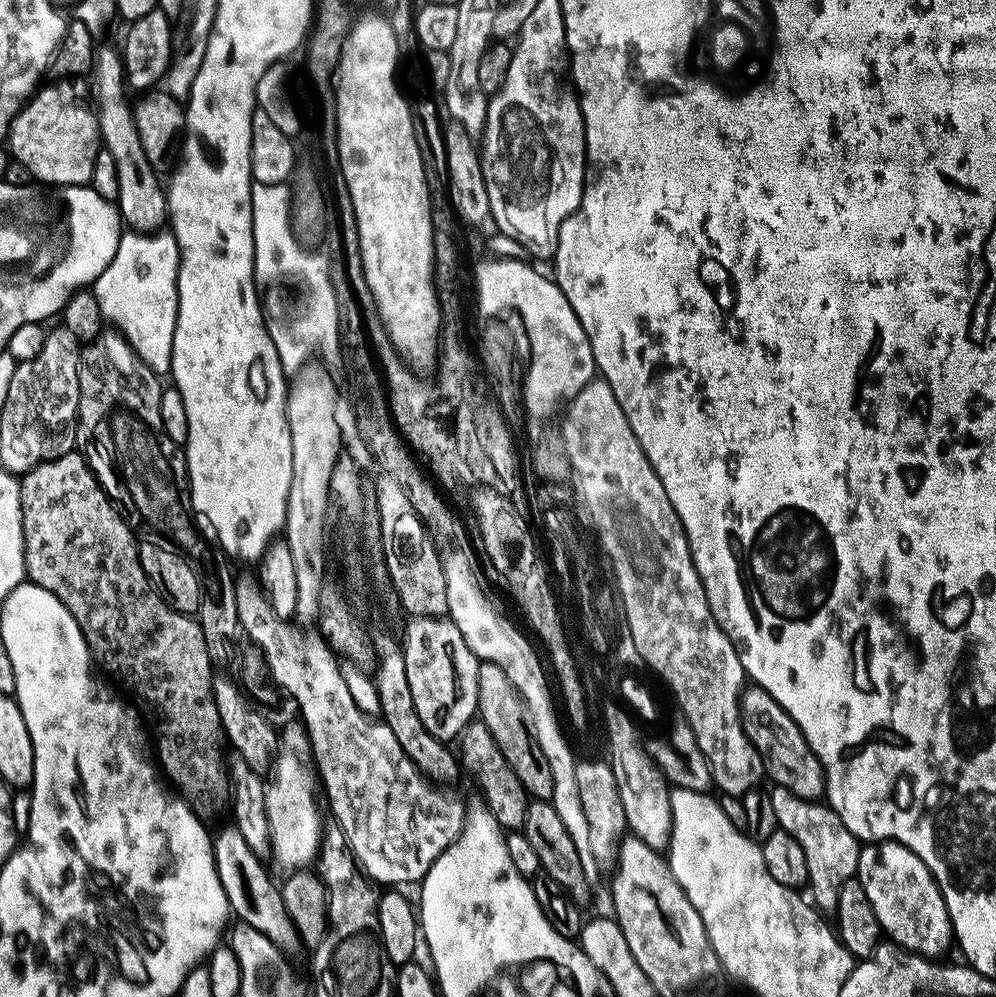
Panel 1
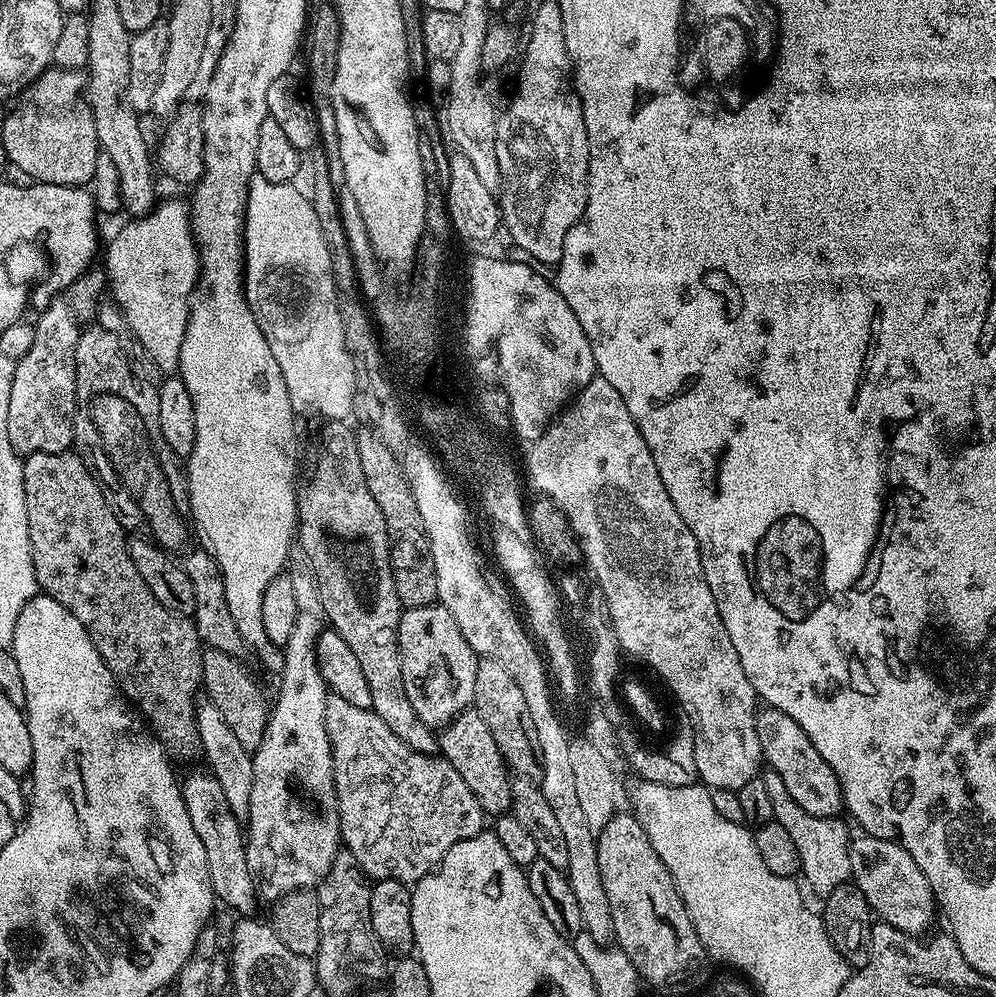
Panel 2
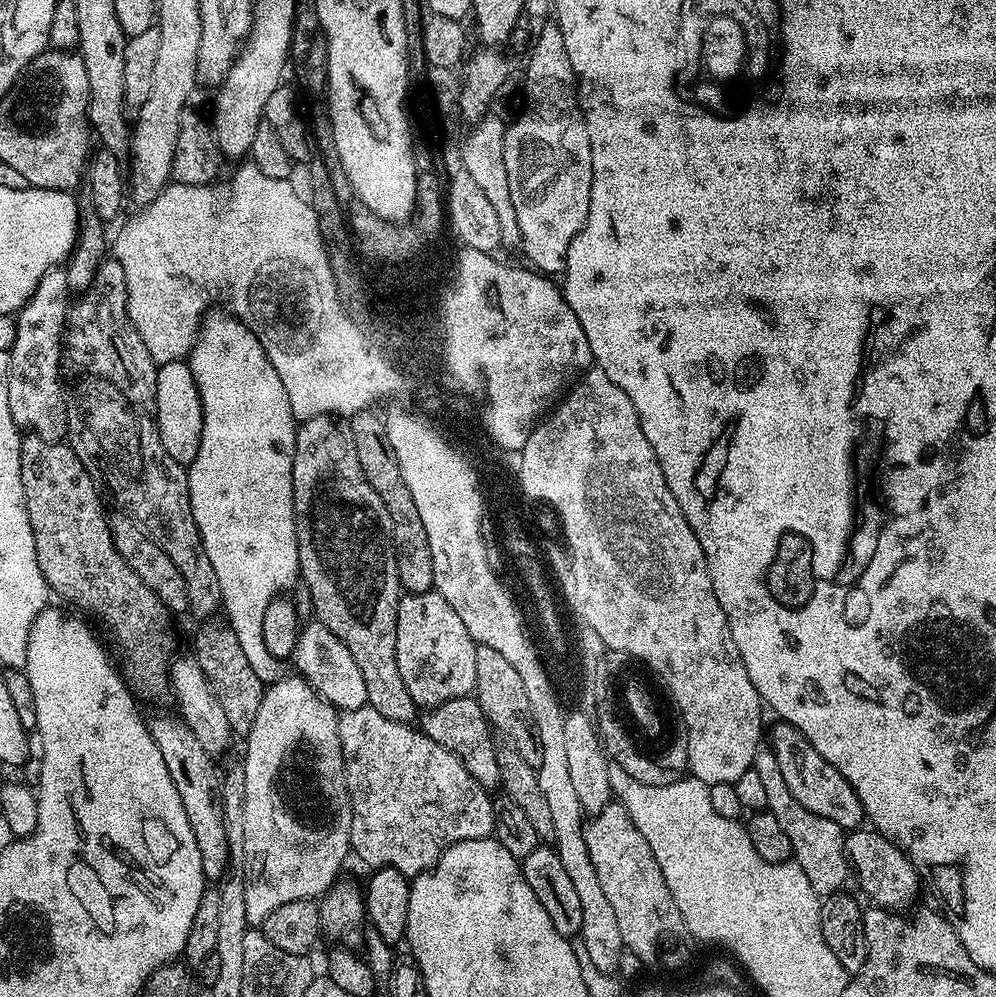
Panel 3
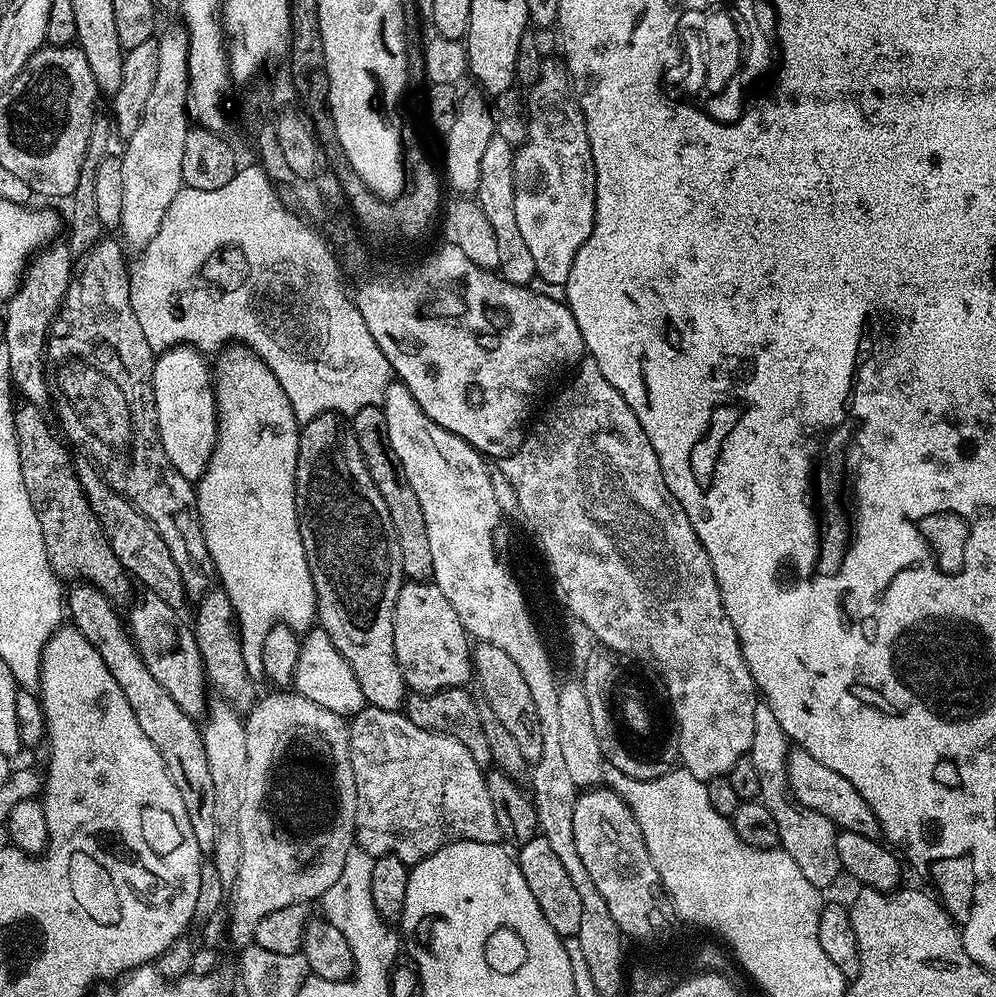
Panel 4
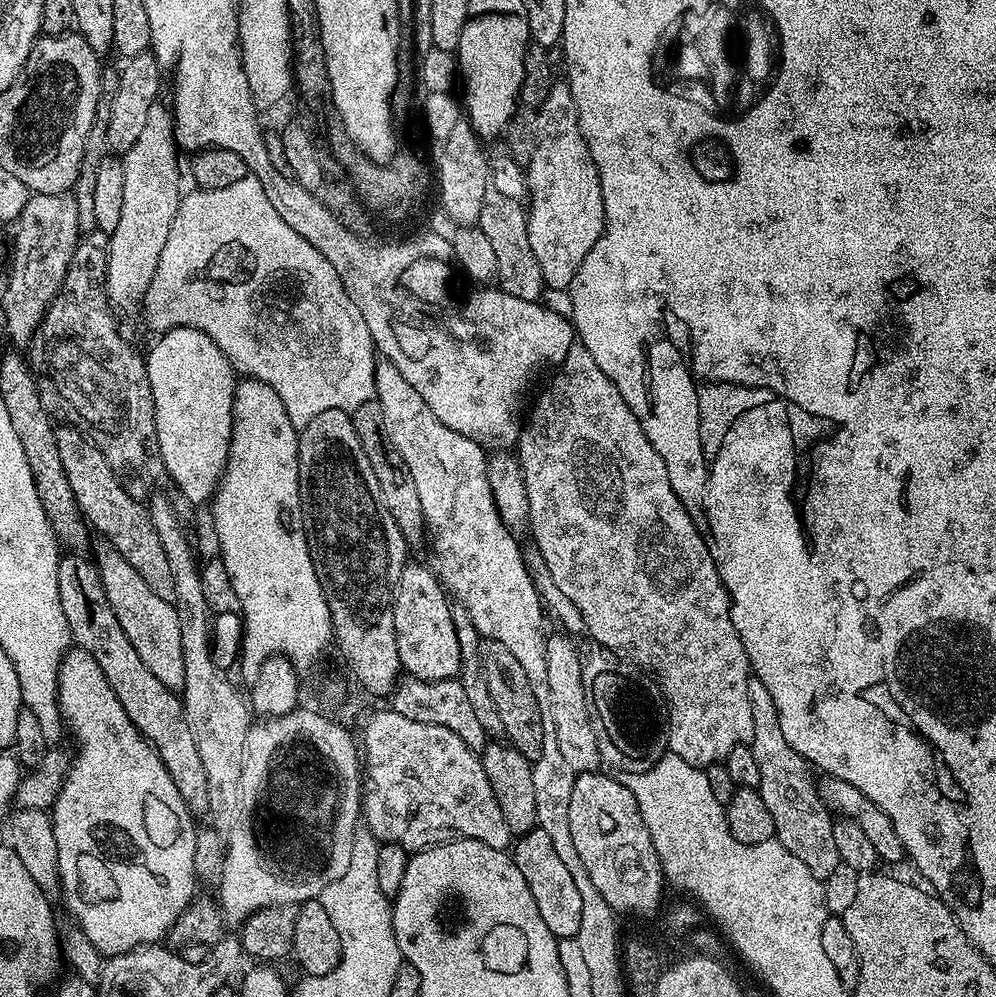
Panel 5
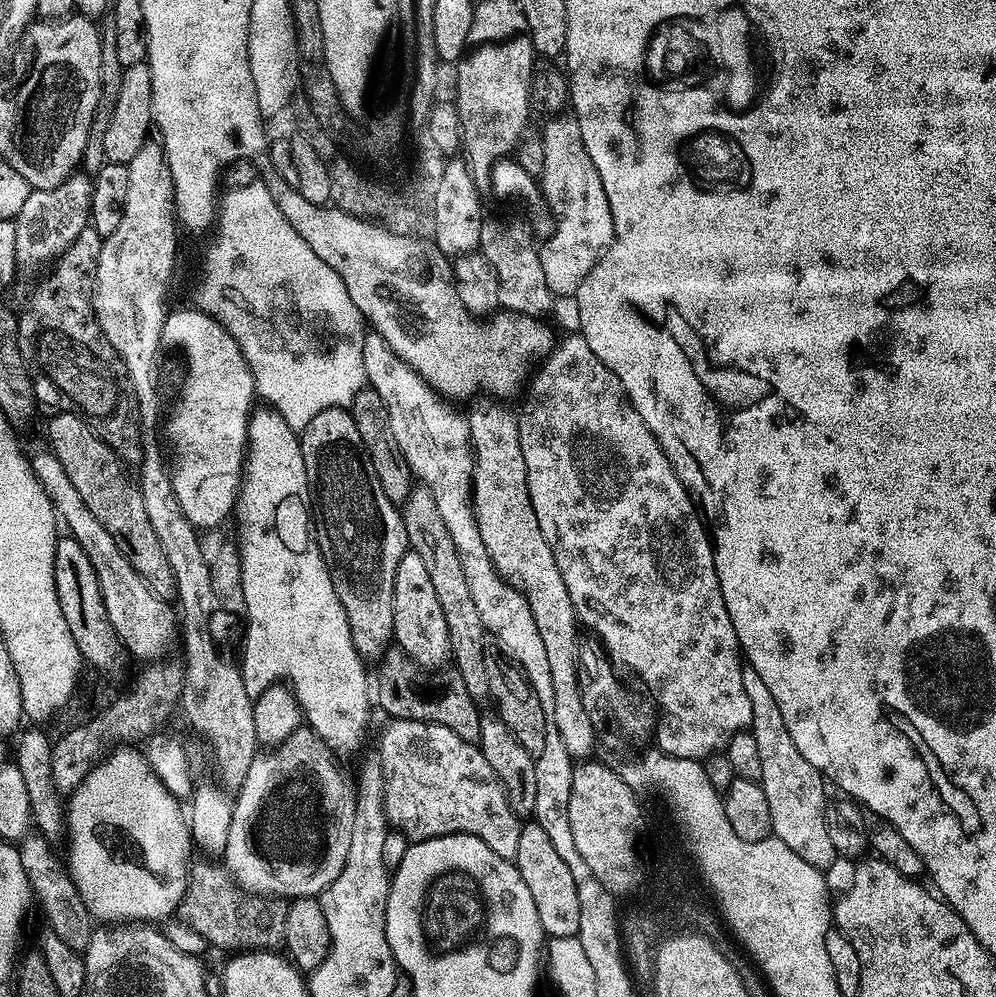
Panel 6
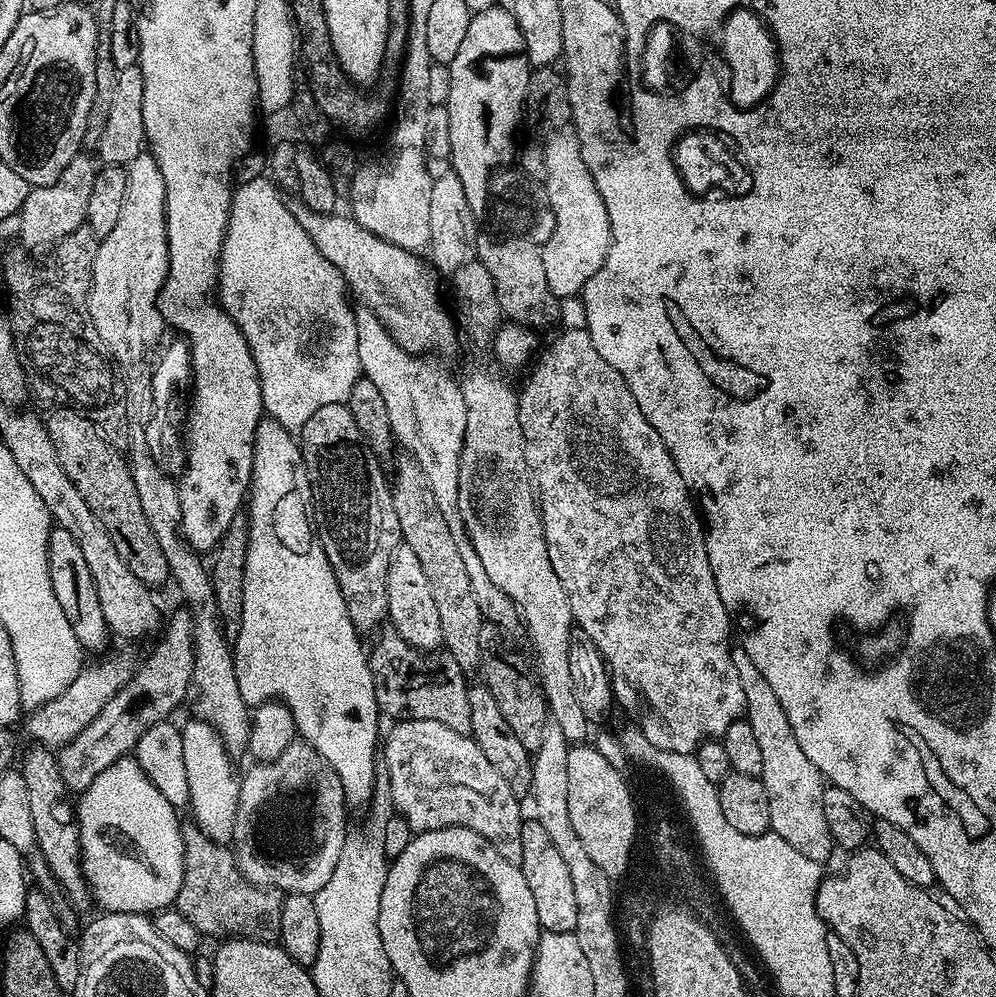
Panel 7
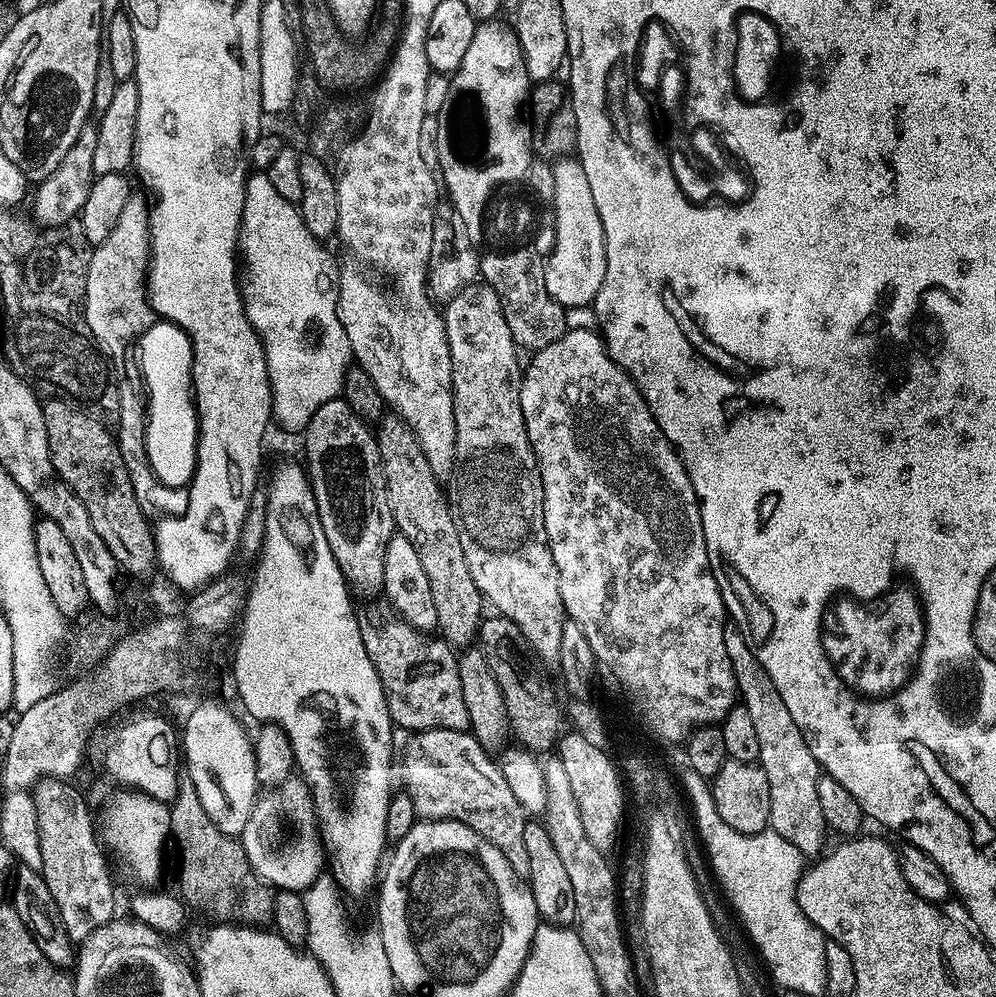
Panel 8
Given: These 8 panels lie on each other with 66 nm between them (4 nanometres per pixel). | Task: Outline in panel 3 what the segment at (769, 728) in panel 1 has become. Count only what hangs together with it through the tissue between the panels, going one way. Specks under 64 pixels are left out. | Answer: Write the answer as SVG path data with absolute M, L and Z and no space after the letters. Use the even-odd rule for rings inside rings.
M776 722L772 728L772 752L776 755L775 771L782 774L790 794L810 814L818 814L822 817L830 817L838 826L845 830L856 830L865 823L864 807L853 791L852 785L832 764L826 764L822 754L814 750L798 729L792 724Z

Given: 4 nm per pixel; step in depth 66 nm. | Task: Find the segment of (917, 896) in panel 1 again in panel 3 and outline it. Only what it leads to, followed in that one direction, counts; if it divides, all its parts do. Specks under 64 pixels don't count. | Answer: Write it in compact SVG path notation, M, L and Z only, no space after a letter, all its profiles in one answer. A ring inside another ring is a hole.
M852 830L844 837L844 853L848 856L851 875L873 905L889 910L904 910L916 896L922 877L907 854L892 840L875 830Z

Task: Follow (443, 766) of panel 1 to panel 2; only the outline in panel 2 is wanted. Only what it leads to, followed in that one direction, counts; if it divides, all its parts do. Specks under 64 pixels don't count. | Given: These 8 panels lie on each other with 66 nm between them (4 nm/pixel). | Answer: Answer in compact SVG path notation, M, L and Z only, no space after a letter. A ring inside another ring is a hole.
M333 420L325 423L325 428L320 432L320 453L316 456L316 461L312 464L312 473L308 476L308 481L304 485L301 483L298 488L298 499L296 501L296 511L298 513L298 546L306 547L311 553L312 561L315 561L317 570L316 581L318 582L318 594L320 595L320 611L324 613L330 628L337 632L346 644L354 650L355 657L362 664L362 671L366 676L366 683L370 688L370 707L373 712L378 714L378 718L382 718L382 722L386 722L386 726L390 726L390 730L394 734L398 734L398 738L402 738L402 742L406 742L406 746L410 746L414 752L435 753L438 748L438 736L433 729L426 726L426 722L422 722L422 718L418 718L418 713L414 711L414 706L410 706L410 698L406 698L406 686L402 682L402 666L400 665L400 647L396 641L396 631L400 625L400 614L402 608L396 605L396 597L393 596L392 579L388 573L388 562L390 562L390 547L388 542L388 531L386 530L386 518L382 518L382 510L378 510L378 502L374 502L374 494L370 494L370 486L366 486L366 478L362 478L362 462L358 462L358 446L356 445L356 432L347 428L344 420Z

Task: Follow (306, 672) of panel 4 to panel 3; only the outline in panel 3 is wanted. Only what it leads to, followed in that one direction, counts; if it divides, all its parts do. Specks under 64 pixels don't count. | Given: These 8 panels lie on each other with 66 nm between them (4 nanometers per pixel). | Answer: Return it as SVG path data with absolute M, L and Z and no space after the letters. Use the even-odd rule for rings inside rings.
M317 620L308 623L301 629L292 655L297 673L334 708L345 712L365 707L368 700L365 679L350 650L324 623Z

